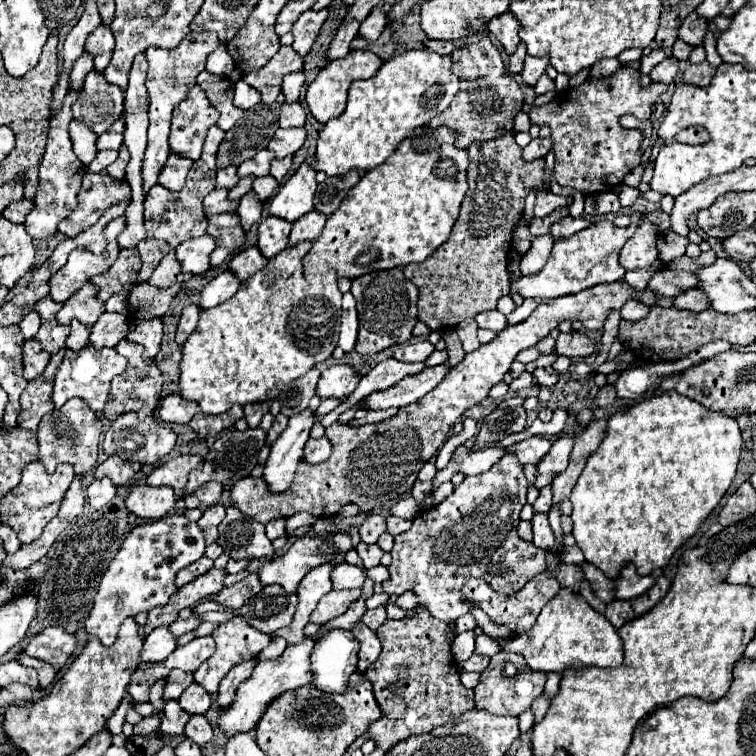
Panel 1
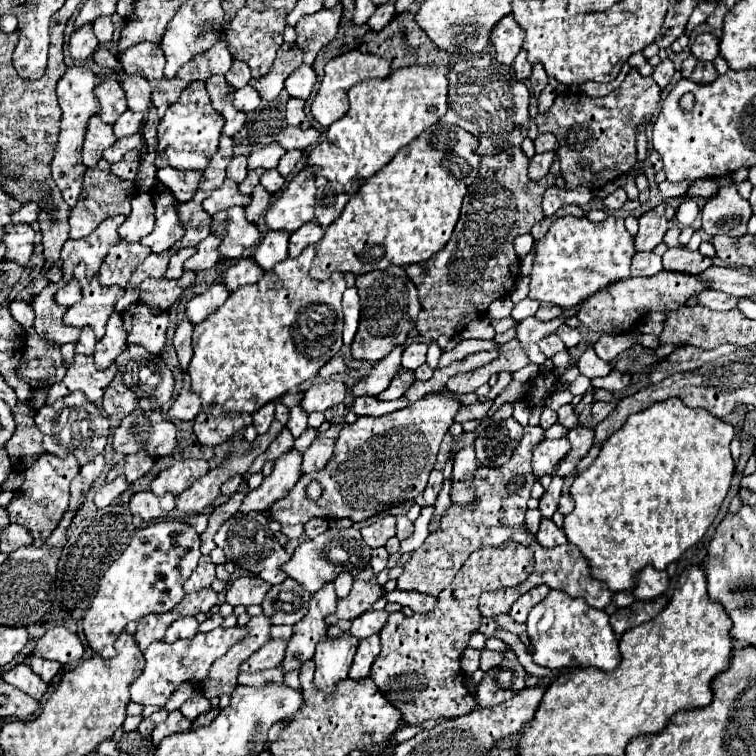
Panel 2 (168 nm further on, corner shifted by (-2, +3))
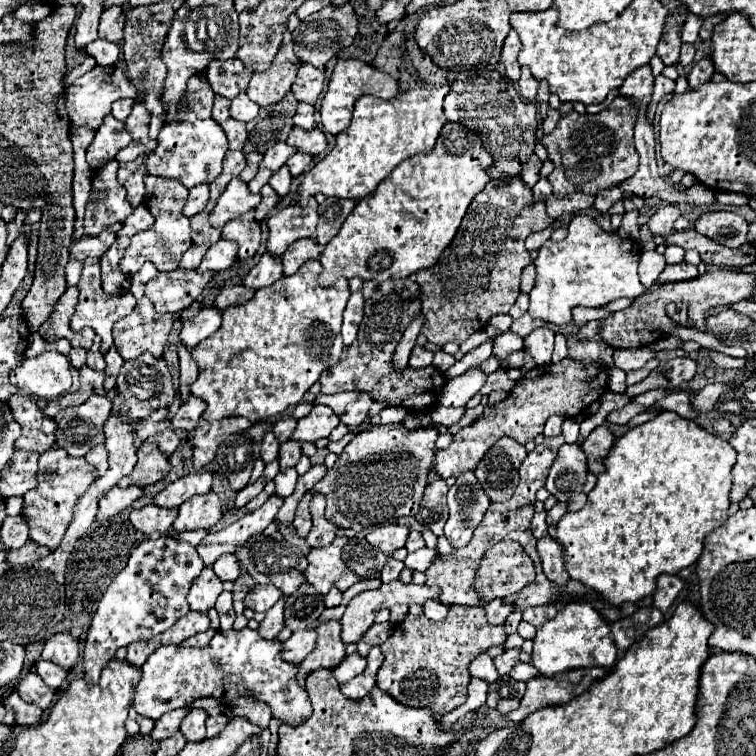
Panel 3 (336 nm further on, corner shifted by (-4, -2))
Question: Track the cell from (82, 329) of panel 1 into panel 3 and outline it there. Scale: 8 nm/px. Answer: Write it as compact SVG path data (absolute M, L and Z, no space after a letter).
M95 339L91 349L87 351L87 365L91 369L103 369L105 367L105 361L103 361L103 355L99 351L99 345L101 345L101 339Z

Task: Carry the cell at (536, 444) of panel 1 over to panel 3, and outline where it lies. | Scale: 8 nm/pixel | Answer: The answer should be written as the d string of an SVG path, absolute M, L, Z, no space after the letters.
M563 445L557 459L549 467L545 489L557 497L557 501L569 501L581 493L587 477L585 453L579 445Z

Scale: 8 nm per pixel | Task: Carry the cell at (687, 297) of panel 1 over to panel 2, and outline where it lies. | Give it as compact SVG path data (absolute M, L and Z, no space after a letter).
M705 290L701 296L699 296L699 304L711 308L711 310L731 310L737 306L737 298L735 296L729 296L729 294L723 294L719 290Z

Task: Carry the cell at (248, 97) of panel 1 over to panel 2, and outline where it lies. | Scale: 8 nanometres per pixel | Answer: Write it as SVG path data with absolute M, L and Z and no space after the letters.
M245 86L245 88L239 88L235 90L235 96L233 96L233 106L241 112L253 112L257 106L259 106L261 98L259 94L255 92L253 86Z

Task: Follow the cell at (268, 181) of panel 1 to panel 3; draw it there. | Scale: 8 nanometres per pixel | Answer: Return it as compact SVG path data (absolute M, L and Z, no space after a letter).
M283 165L277 173L273 173L271 175L271 179L269 179L269 185L277 191L277 195L279 197L285 197L287 193L289 193L289 185L291 185L291 173L289 173L289 169L287 169L287 165Z

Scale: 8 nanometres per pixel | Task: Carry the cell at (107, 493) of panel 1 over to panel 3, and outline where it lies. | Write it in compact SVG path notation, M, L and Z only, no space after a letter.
M113 487L107 495L103 495L99 499L99 511L97 511L97 521L103 521L103 519L109 519L117 513L121 513L123 509L131 507L139 497L143 495L143 491L139 487L125 487L125 489L119 489L119 487Z

